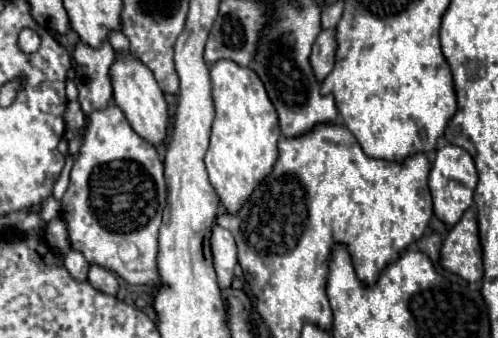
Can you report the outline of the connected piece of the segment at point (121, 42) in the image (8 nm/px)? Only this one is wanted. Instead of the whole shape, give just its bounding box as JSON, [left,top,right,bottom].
[108,30,128,52]

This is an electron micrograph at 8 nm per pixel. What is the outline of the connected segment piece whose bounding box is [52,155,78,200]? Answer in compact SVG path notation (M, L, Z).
M70 155L66 157L65 166L62 170L62 173L60 177L58 178L58 180L56 180L54 187L53 187L52 196L54 198L61 200L64 193L66 192L68 188L68 184L69 184L72 164L74 163L77 157L78 155L74 155L74 156Z

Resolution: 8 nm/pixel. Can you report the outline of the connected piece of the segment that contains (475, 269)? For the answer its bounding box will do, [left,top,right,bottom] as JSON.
[442,208,482,282]

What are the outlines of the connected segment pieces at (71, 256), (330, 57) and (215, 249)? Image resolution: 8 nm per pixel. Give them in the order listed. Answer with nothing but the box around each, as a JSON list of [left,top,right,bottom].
[[64,250,90,280],[310,28,336,82],[212,224,238,290]]

